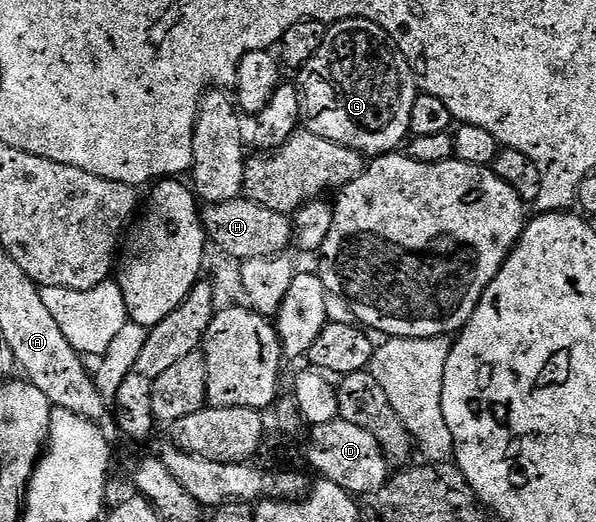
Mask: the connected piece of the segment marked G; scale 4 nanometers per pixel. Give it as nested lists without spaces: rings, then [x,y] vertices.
[[[351,18],[350,20],[337,20],[333,24],[328,25],[323,38],[323,46],[319,46],[315,58],[311,58],[300,68],[299,76],[301,76],[301,80],[299,79],[299,91],[303,101],[301,118],[304,131],[315,134],[324,140],[330,140],[333,144],[342,144],[348,148],[354,148],[362,154],[393,154],[400,149],[397,147],[401,143],[401,147],[406,143],[407,137],[410,135],[411,106],[415,106],[415,98],[419,95],[419,81],[413,75],[413,68],[407,62],[405,55],[397,49],[397,45],[394,44],[393,39],[387,34],[387,30],[383,30],[375,22],[364,20],[363,18]]]

